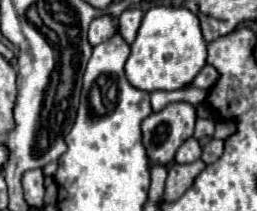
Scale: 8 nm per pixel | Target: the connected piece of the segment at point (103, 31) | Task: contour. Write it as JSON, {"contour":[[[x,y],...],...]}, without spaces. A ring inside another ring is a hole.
{"contour":[[[99,17],[89,25],[89,43],[95,47],[107,41],[113,35],[113,21],[111,17]]]}

